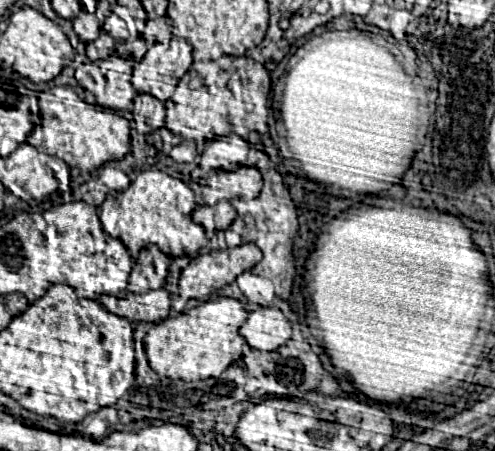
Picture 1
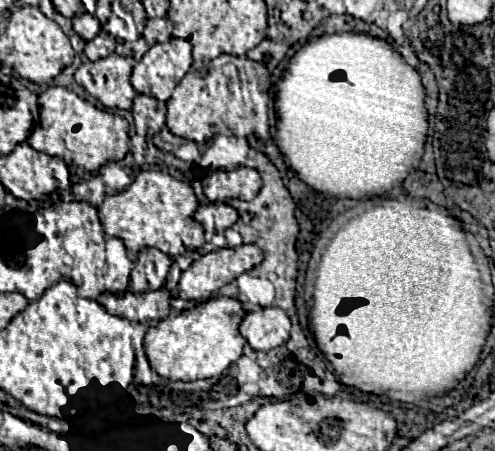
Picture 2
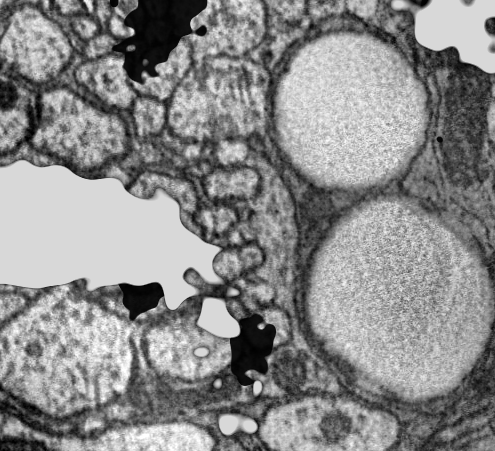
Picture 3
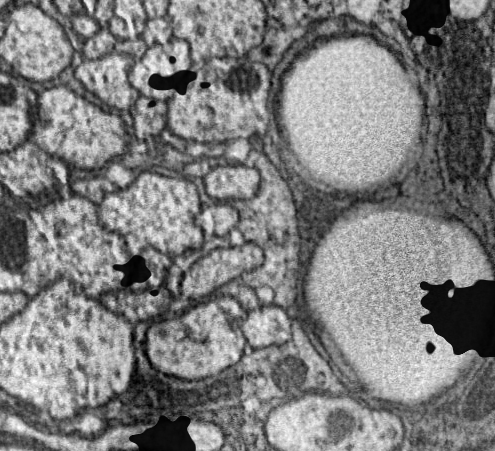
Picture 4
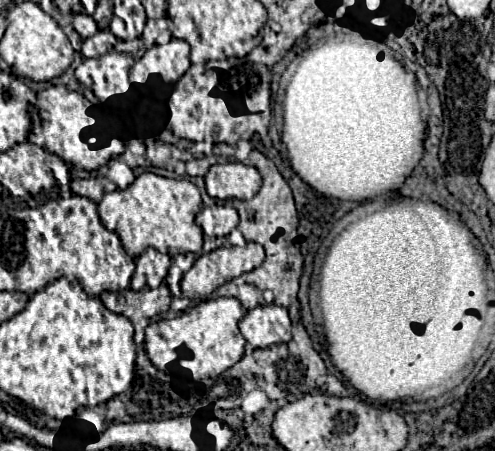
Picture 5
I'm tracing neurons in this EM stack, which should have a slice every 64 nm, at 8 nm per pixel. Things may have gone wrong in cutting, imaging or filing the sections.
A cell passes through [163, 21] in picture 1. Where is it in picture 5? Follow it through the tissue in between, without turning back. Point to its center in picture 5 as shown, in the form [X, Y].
[157, 32]

